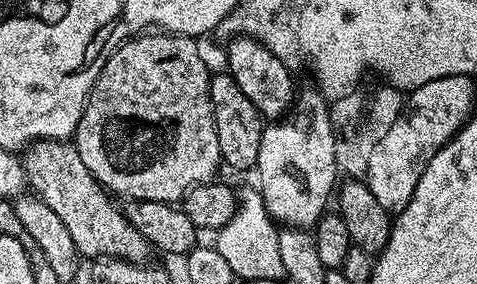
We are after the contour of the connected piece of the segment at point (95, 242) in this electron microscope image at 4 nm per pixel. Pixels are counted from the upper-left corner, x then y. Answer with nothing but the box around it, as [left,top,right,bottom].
[23,140,150,264]

